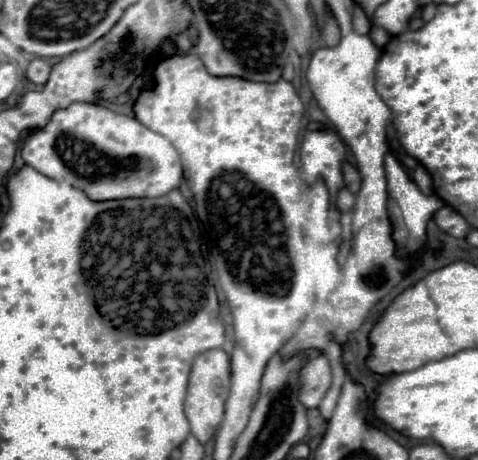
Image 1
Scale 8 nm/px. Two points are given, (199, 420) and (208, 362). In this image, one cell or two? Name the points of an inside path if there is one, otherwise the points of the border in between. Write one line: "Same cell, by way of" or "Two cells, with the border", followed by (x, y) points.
Same cell, by way of (203, 418)

